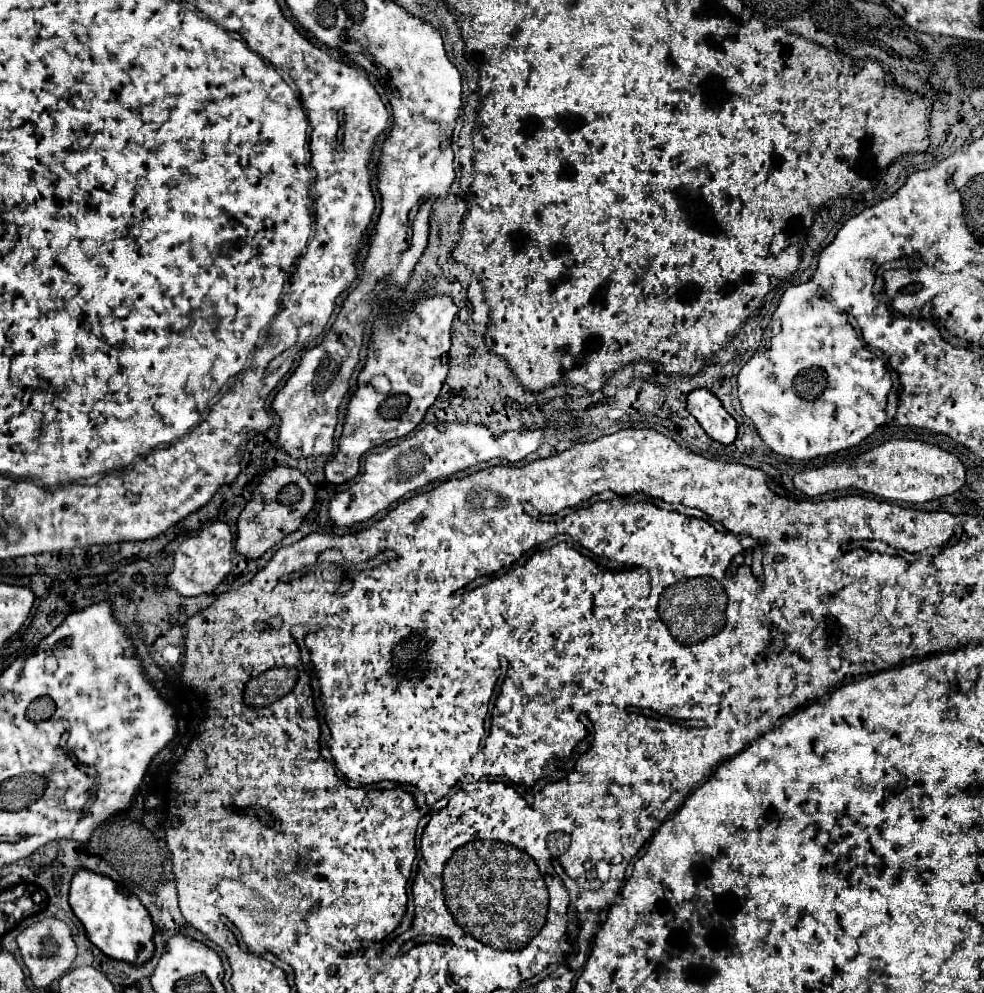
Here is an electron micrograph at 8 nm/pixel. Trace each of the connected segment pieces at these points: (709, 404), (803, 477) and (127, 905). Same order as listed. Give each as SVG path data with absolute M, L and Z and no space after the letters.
M693 390L687 396L687 410L697 418L701 428L713 440L721 444L731 444L735 440L737 422L709 390Z
M889 440L853 460L845 460L839 466L831 464L799 472L793 476L793 484L807 498L855 488L893 502L921 504L933 498L955 494L965 484L965 468L957 456L939 446L925 444L921 440Z
M77 868L71 880L69 906L73 914L81 920L87 930L87 938L105 954L115 960L125 960L133 964L143 964L153 954L153 922L145 906L109 876Z

